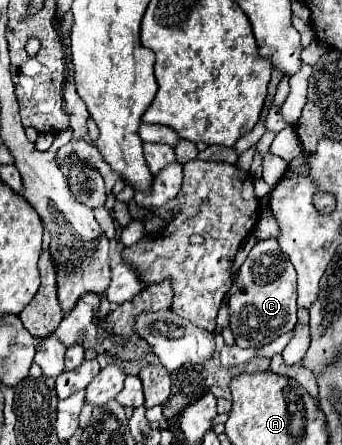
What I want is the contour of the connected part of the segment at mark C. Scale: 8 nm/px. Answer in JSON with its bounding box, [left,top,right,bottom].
[230,237,296,349]

